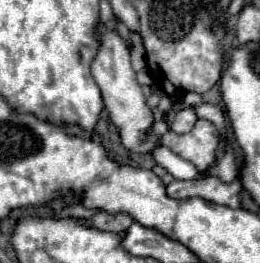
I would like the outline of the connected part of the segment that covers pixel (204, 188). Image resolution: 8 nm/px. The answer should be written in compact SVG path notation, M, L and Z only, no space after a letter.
M210 173L204 175L200 181L172 181L170 185L166 185L166 195L172 199L202 197L206 201L226 205L232 209L240 207L240 191L242 191L242 185L238 179L226 185Z

